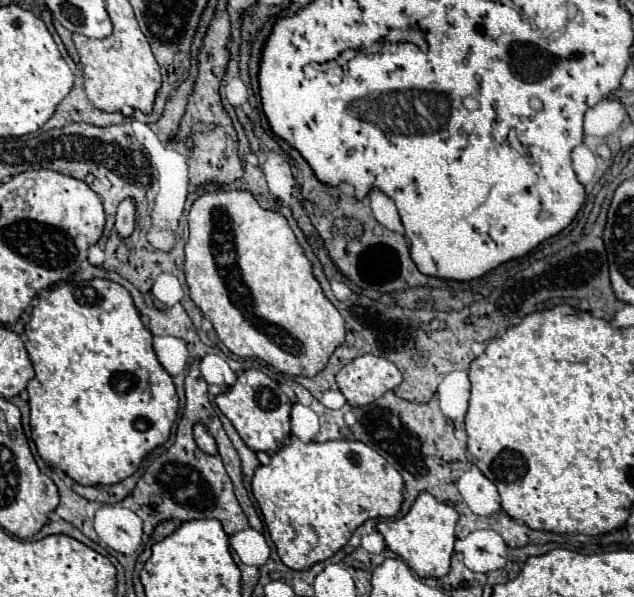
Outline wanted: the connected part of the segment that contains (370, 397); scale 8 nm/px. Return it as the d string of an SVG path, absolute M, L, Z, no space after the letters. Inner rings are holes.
M364 354L364 356L358 356L358 358L350 360L336 374L336 382L340 386L340 392L346 396L348 404L364 406L364 404L370 404L376 398L380 398L384 392L394 390L402 382L402 374L400 374L400 370L390 360L386 360L382 356L374 356L374 354Z

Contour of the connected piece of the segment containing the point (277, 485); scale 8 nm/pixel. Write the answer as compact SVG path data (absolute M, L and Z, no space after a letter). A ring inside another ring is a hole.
M294 438L272 454L268 466L258 466L252 480L252 494L262 510L278 556L292 570L308 570L312 564L334 556L368 518L396 516L402 504L402 488L402 476L392 464L368 444L352 440L330 440L320 444Z

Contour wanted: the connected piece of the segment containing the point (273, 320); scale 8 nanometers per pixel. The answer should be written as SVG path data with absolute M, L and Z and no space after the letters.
M216 190L216 192L204 192L190 208L188 214L188 224L190 224L190 238L186 242L186 262L184 262L184 272L186 272L186 282L188 282L188 290L190 290L190 298L194 300L194 304L202 310L204 318L208 318L218 334L218 338L222 340L222 344L236 356L240 358L248 358L254 356L266 364L273 366L278 372L290 374L290 376L316 376L320 370L324 370L324 366L328 364L328 358L332 356L332 352L344 344L344 318L340 316L340 312L336 310L336 306L324 296L320 282L314 278L312 274L312 264L304 254L304 248L298 244L294 230L290 228L288 220L272 210L264 210L256 198L248 192L248 190Z

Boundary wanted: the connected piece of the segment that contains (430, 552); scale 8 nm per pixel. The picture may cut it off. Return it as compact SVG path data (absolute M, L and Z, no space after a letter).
M420 492L406 516L382 520L378 522L376 530L384 536L386 546L394 554L402 556L402 560L420 578L440 578L446 576L450 568L450 556L454 552L454 542L456 542L456 534L454 534L456 522L458 522L458 512L454 510L454 506L438 502L428 492Z

